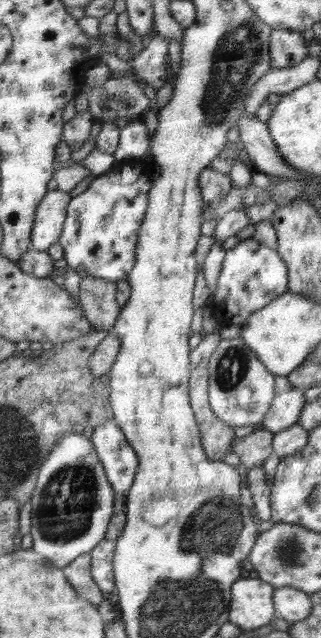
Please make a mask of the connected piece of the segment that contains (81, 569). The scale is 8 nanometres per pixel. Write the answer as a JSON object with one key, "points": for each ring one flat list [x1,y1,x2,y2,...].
{"points":[[90,554,77,557,71,565,66,566,63,573,70,580,70,584,79,592,84,601,92,603,96,608,102,603,104,593,95,584,94,576,91,574]]}

